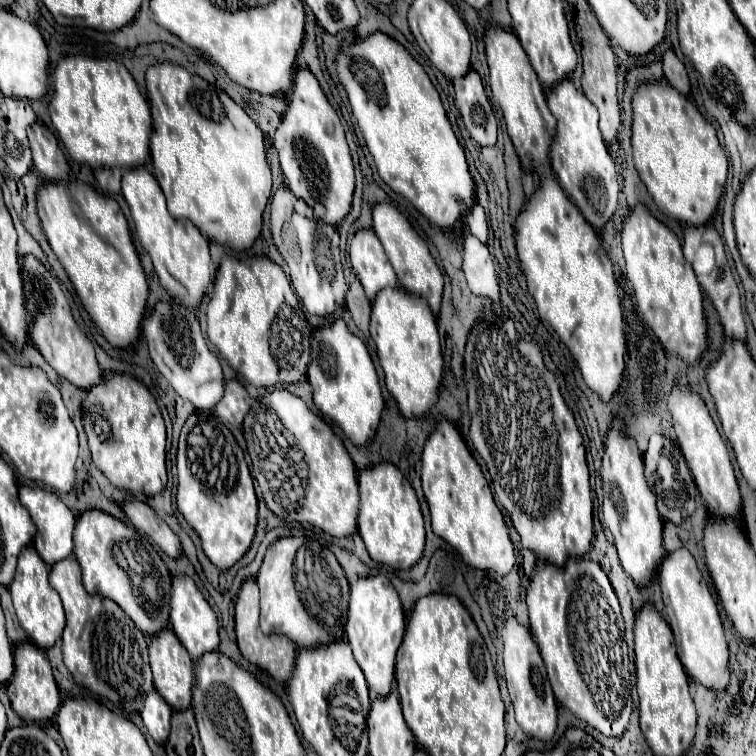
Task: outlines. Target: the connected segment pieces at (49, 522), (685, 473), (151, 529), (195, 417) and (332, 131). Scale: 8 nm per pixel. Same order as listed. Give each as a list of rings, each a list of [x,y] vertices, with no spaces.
[[[21,487],[19,501],[29,511],[29,515],[37,527],[37,535],[35,535],[33,545],[35,545],[39,557],[47,565],[53,565],[61,559],[67,559],[73,553],[73,529],[75,529],[75,515],[71,513],[71,509],[55,493],[45,491],[41,487]]]
[[[653,435],[649,439],[649,447],[647,447],[645,455],[643,455],[643,463],[645,463],[647,485],[657,495],[659,515],[665,521],[681,525],[681,521],[695,511],[695,497],[697,497],[699,491],[695,487],[695,481],[693,481],[693,477],[691,477],[691,473],[687,469],[687,463],[685,463],[679,447],[671,439],[667,439],[663,435]]]
[[[125,501],[121,507],[123,507],[125,515],[129,517],[129,521],[133,523],[133,527],[137,531],[147,533],[161,547],[161,551],[165,555],[175,557],[175,559],[181,557],[183,547],[181,547],[179,537],[171,531],[171,527],[149,505],[145,505],[141,501]]]
[[[195,411],[181,429],[177,451],[177,507],[201,539],[201,547],[217,569],[237,563],[255,537],[257,495],[243,451],[231,431],[211,411]]]
[[[301,67],[295,73],[289,105],[275,133],[273,145],[279,151],[279,163],[289,191],[313,209],[315,219],[327,225],[341,223],[347,217],[353,201],[353,161],[341,121],[309,69]]]

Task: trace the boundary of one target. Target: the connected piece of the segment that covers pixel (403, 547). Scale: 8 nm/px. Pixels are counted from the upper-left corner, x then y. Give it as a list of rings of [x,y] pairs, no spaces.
[[[379,463],[359,473],[359,535],[369,551],[369,557],[393,569],[413,567],[425,551],[425,525],[421,507],[411,483],[409,487],[403,487],[403,481],[403,473],[391,463]]]

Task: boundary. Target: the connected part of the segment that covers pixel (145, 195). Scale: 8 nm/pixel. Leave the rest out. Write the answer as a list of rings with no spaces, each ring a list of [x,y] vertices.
[[[145,167],[123,171],[123,197],[131,209],[139,243],[151,255],[161,287],[179,305],[185,305],[189,309],[197,307],[205,295],[207,285],[213,281],[209,241],[207,239],[203,241],[201,231],[189,221],[177,221],[169,215],[161,187],[157,185],[155,177]]]

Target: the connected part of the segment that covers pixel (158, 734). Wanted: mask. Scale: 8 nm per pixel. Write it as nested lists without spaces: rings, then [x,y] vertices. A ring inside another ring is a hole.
[[[151,691],[145,699],[145,707],[141,709],[141,719],[147,733],[155,739],[155,743],[163,745],[169,737],[169,721],[171,721],[171,707],[163,701],[157,691]]]

